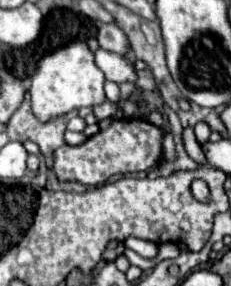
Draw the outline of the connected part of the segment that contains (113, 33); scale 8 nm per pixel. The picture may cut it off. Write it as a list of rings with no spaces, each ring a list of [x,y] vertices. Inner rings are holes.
[[[100,25],[98,43],[102,49],[112,51],[112,53],[118,53],[118,55],[128,53],[128,37],[124,37],[124,33],[120,33],[120,29],[116,29],[116,25]]]

